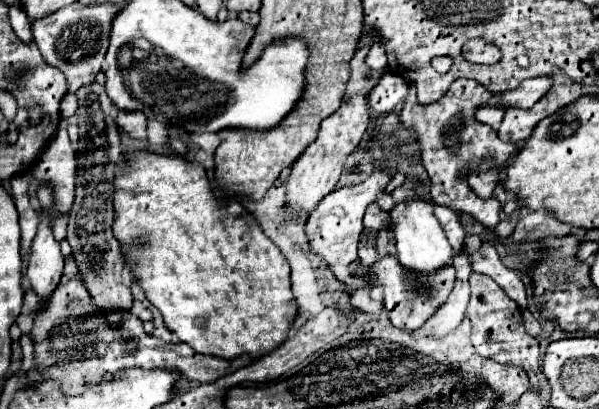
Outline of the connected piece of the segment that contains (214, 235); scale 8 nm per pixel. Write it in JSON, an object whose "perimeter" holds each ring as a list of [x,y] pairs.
{"perimeter":[[[133,149],[127,153],[125,165],[115,169],[113,185],[115,185],[115,191],[113,191],[113,207],[115,207],[113,235],[121,243],[123,257],[131,265],[131,273],[137,279],[139,287],[143,289],[145,297],[161,311],[165,327],[169,331],[177,333],[179,341],[187,343],[189,347],[193,347],[197,353],[203,353],[203,355],[215,355],[221,359],[235,359],[243,353],[247,353],[251,357],[263,357],[263,355],[271,353],[277,345],[281,345],[281,341],[287,339],[293,317],[297,313],[297,303],[295,303],[295,297],[293,297],[291,285],[289,285],[289,263],[287,263],[285,255],[281,253],[281,249],[261,231],[257,219],[239,201],[231,199],[229,205],[219,205],[203,165],[191,163],[191,161],[177,157],[177,155],[163,155],[163,153]]]}

